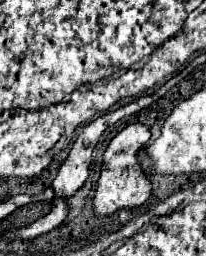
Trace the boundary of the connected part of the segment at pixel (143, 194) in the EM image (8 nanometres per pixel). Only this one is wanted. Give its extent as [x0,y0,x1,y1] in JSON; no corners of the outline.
[92,123,152,217]

